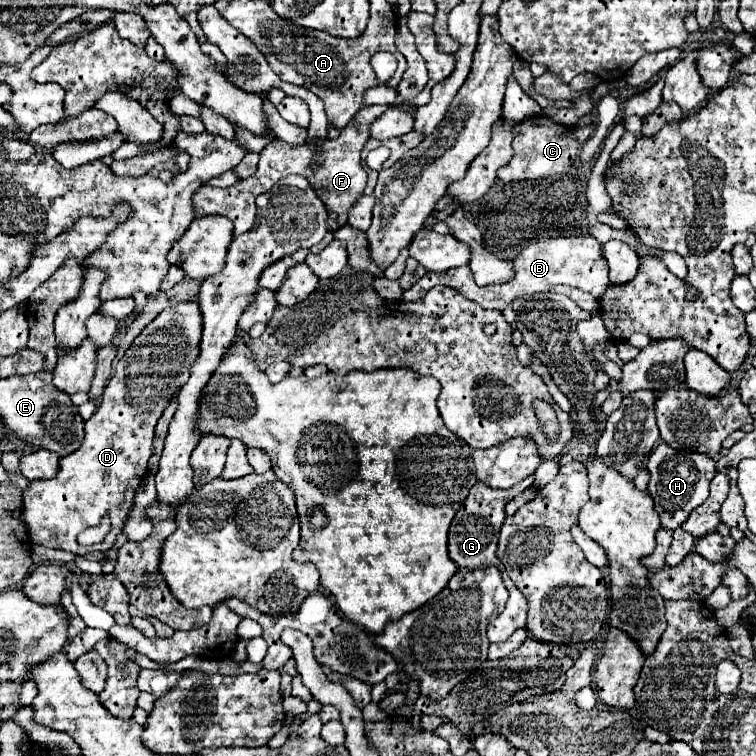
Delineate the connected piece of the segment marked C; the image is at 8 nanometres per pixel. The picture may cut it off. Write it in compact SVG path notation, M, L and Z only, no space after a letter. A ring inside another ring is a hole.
M536 116L530 118L528 122L520 122L514 126L514 144L512 144L514 156L504 168L498 170L498 178L502 182L514 182L514 180L532 180L562 174L574 164L574 160L578 158L578 150L590 138L590 132L592 126L568 128L552 122L546 116Z

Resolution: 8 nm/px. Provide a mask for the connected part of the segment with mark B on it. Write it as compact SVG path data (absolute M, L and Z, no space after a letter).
M590 234L540 238L534 244L528 244L518 254L518 258L514 260L514 270L516 270L516 276L510 282L490 284L490 286L478 286L474 282L474 276L472 276L470 268L452 268L448 272L442 272L440 276L442 276L444 286L458 290L462 296L478 302L484 308L496 308L496 310L504 310L518 296L548 292L556 284L568 284L568 286L586 290L594 298L600 298L604 294L604 288L610 284L609 267L603 257L602 246Z

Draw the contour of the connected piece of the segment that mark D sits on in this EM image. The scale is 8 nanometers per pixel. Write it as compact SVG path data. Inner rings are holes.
M180 302L156 316L132 342L132 348L126 350L122 360L116 364L114 376L110 378L108 386L104 388L100 408L96 414L86 422L86 436L74 454L60 458L58 474L50 480L34 480L28 484L28 490L24 492L24 508L22 508L22 520L26 522L28 534L34 544L42 544L46 548L58 548L68 550L74 554L88 554L88 552L108 552L116 536L122 532L124 518L130 512L134 504L134 494L138 486L142 484L144 476L148 474L148 458L152 456L152 440L154 440L154 428L158 418L162 416L162 410L168 406L170 398L184 386L188 380L188 370L196 356L200 354L200 330L202 330L202 314L196 302ZM108 516L112 520L112 530L106 534L102 544L92 546L80 546L76 536L92 526L98 526L100 520Z

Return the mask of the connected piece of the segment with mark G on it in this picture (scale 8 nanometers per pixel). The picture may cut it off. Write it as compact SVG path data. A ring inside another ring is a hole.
M528 476L526 480L522 480L520 484L508 488L508 490L496 490L496 488L490 488L482 482L476 482L470 488L470 494L468 494L466 502L460 506L460 510L456 512L456 516L452 520L452 526L450 526L450 534L448 534L448 556L458 568L476 570L476 568L496 566L500 562L496 558L496 546L498 546L500 526L506 518L504 508L522 490L532 486L532 482L534 482L534 476Z

